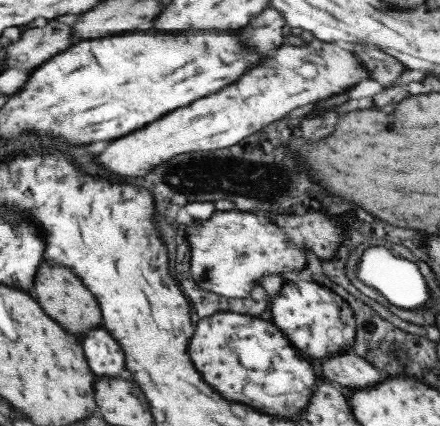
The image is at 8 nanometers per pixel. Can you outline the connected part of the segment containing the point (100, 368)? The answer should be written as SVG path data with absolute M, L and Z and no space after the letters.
M105 326L89 331L81 342L87 361L97 377L119 376L126 369L126 352Z

